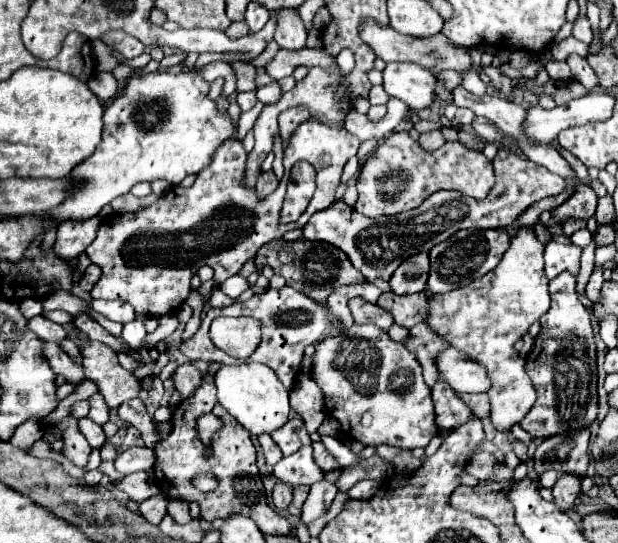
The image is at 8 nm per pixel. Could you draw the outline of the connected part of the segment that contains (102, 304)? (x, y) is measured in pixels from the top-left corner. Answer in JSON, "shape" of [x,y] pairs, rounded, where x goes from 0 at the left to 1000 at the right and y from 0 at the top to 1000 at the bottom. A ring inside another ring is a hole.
{"shape":[[[150,552],[147,564],[154,575],[167,578],[170,586],[176,586],[183,593],[206,597],[206,593],[218,589],[218,575],[212,571],[212,560],[199,556],[199,552]]]}

